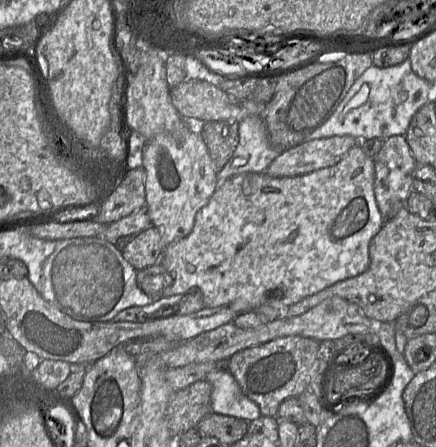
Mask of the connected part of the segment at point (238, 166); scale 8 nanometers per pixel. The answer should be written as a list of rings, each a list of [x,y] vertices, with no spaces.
[[[248,116],[238,122],[239,141],[225,166],[218,171],[217,179],[225,181],[235,175],[265,172],[282,151],[273,146],[260,116]]]

